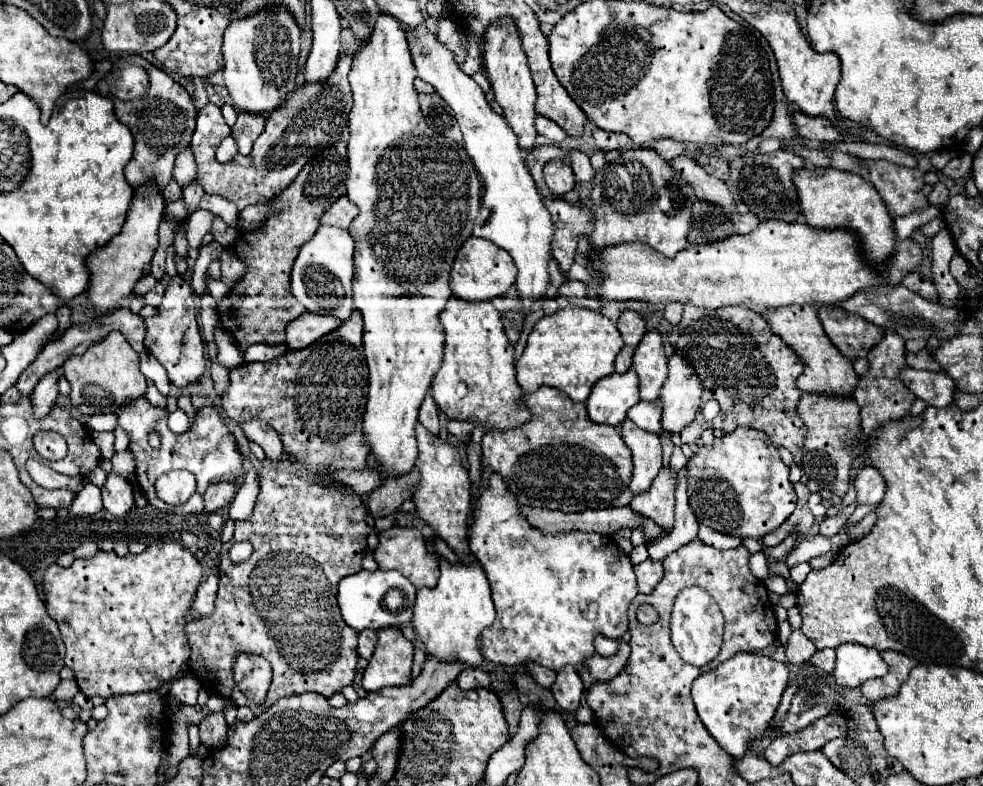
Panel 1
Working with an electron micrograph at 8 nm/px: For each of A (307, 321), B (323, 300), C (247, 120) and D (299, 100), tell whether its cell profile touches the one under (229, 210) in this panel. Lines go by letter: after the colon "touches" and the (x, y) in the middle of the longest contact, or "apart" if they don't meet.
A: apart
B: apart
C: apart
D: touches (224, 198)

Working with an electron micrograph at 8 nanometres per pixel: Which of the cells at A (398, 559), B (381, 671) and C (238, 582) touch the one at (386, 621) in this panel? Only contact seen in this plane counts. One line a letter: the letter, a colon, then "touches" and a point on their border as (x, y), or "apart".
A: touches (403, 575)
B: touches (389, 627)
C: touches (338, 603)

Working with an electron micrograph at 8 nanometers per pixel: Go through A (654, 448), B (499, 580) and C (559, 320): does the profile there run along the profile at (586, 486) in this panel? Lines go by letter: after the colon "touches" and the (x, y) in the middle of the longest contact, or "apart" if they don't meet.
A: touches (631, 459)
B: touches (503, 481)
C: touches (559, 389)

